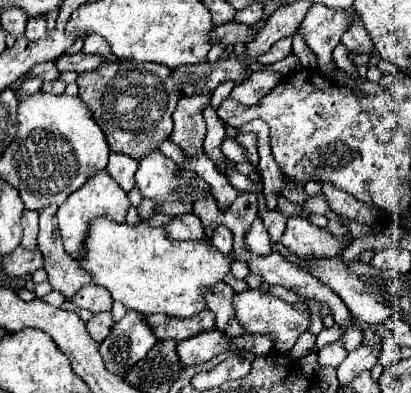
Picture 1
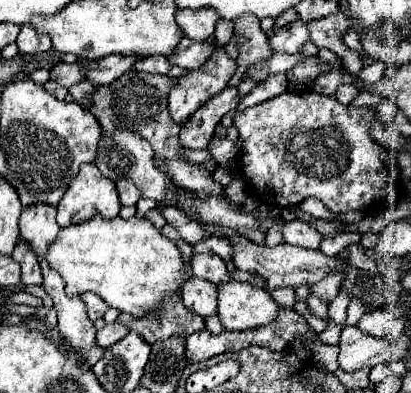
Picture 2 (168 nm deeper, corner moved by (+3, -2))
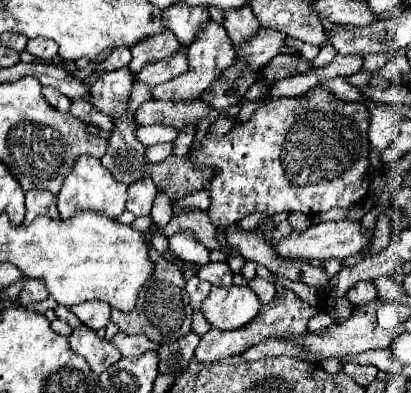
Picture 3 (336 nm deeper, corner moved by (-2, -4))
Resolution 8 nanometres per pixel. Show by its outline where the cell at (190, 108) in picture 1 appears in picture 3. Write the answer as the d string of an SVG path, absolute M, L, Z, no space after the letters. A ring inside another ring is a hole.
M210 19L208 23L204 23L200 33L196 35L196 41L192 41L192 45L186 47L186 59L188 59L188 71L182 73L180 77L168 81L168 83L156 85L152 89L152 99L158 99L158 101L194 101L204 89L208 89L212 85L212 81L224 69L228 69L234 63L236 53L234 53L234 47L232 47L232 41L230 41L226 29L220 23Z

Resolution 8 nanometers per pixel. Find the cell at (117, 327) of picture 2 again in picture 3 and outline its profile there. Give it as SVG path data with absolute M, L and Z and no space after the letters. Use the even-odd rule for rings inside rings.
M122 331L114 337L112 343L120 349L120 353L124 357L138 357L138 355L142 355L146 351L158 351L160 349L160 345L156 345L154 341L150 341L144 335L126 335Z

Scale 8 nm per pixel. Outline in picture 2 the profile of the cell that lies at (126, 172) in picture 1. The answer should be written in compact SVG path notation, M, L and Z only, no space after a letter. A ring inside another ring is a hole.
M119 179L115 185L117 185L117 191L119 191L121 205L135 205L137 199L141 197L141 191L129 179Z

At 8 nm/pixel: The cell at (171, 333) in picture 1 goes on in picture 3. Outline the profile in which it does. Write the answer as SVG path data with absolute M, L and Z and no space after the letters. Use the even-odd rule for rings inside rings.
M148 243L148 247L150 247L148 249L150 261L154 261L152 277L142 285L142 289L138 293L136 307L130 313L120 313L120 311L112 309L110 323L118 325L118 329L124 331L124 333L128 333L128 335L140 335L140 333L144 333L150 341L156 341L156 343L164 345L164 343L172 343L172 341L184 337L190 331L192 307L190 307L188 293L184 289L182 271L174 263L164 261L162 255L156 249L152 249L150 243Z

